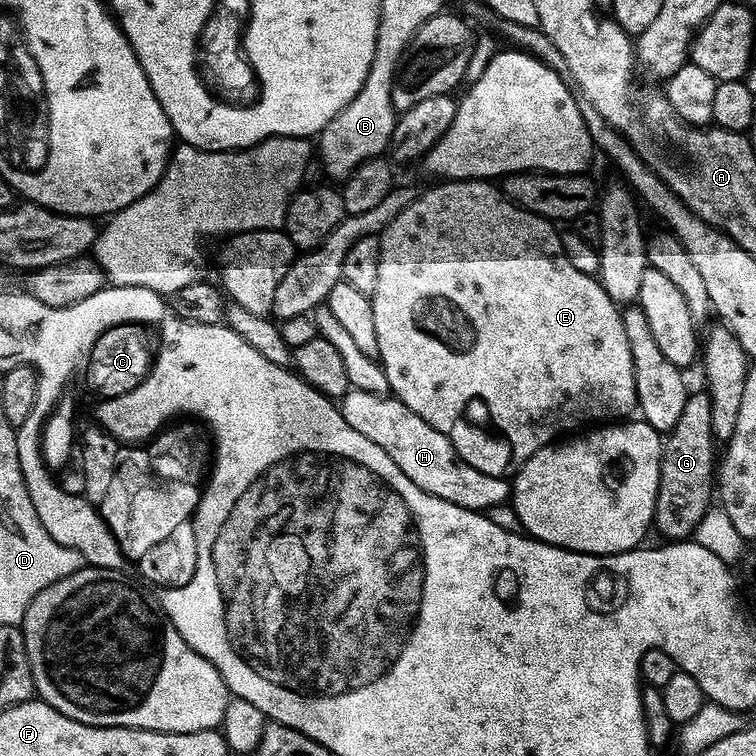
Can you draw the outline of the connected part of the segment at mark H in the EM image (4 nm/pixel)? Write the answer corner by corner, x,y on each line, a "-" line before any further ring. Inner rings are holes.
352,388
344,393
338,404
340,413
358,430
358,434
370,438
374,446
382,446
390,458
394,458
394,466
414,482
426,494
442,498
446,502
454,502
454,506
469,508
475,512
484,512
496,508
507,501
510,496
510,484
503,476
482,474
482,470
474,470
462,460
454,450
454,446
434,426
422,422
414,410
410,410
401,400
389,394
379,396
366,390

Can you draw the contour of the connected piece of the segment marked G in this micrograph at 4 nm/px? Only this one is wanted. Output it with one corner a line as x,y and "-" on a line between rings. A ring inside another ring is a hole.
693,391
689,395
686,406
682,406
682,414
678,422
666,433
660,450
660,485
656,495
656,514
654,517
655,531
664,535
668,542
684,542
695,533
703,516
708,512
714,500
714,456
712,460
712,444
714,437
710,426
710,398
707,391

